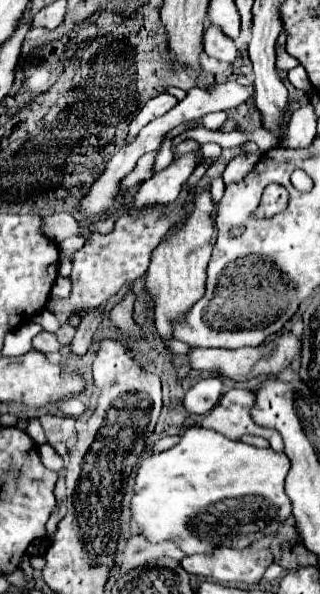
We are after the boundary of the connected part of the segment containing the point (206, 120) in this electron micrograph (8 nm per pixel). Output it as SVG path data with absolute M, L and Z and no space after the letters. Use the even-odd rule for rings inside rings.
M208 113L206 117L202 117L200 121L202 121L202 125L206 127L206 129L220 129L222 125L224 125L224 121L226 121L226 113Z

